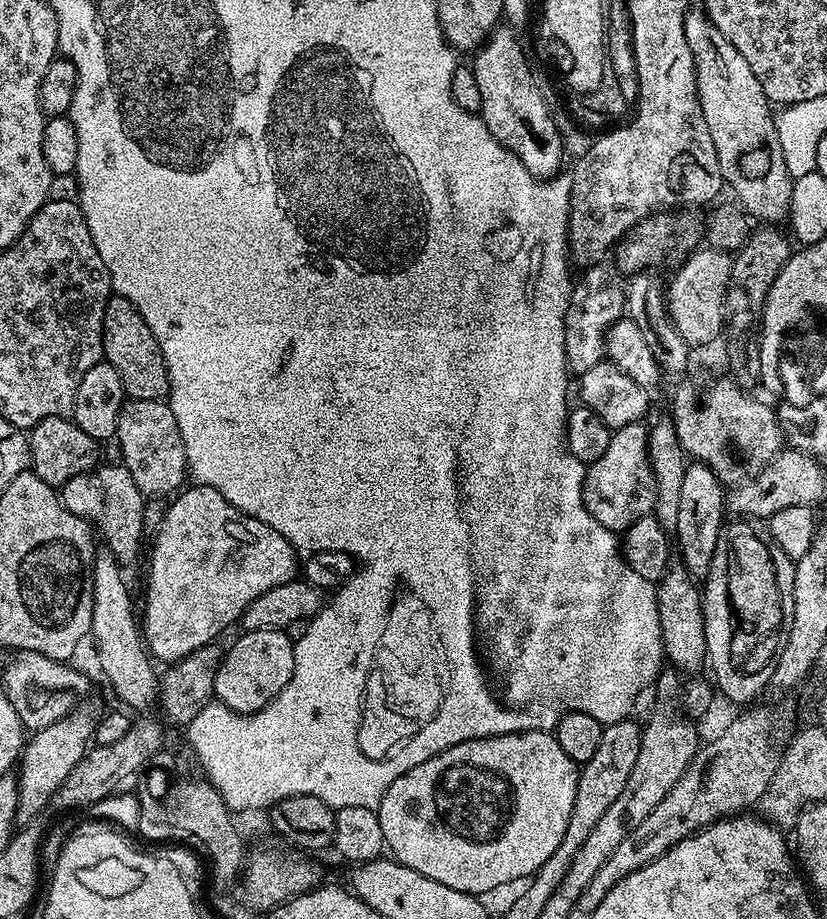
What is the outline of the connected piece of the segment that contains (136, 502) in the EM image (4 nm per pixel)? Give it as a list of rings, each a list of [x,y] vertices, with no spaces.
[[[101,463],[89,472],[70,478],[70,482],[59,489],[58,495],[64,503],[64,509],[88,521],[102,540],[104,535],[104,540],[108,543],[105,544],[107,551],[116,555],[120,565],[128,566],[136,556],[136,531],[144,528],[146,497],[138,490],[130,470],[126,470],[123,463],[115,463]]]

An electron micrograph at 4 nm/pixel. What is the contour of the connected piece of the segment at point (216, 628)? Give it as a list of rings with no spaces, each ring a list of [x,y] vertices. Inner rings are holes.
[[[193,483],[173,500],[176,501],[165,507],[160,527],[154,532],[156,541],[148,560],[148,589],[144,592],[144,622],[142,618],[142,639],[149,653],[157,661],[164,660],[165,665],[174,664],[194,650],[213,643],[215,636],[222,635],[239,621],[254,598],[262,598],[266,590],[290,582],[298,572],[297,549],[278,530],[270,530],[266,522],[242,514],[218,490]]]

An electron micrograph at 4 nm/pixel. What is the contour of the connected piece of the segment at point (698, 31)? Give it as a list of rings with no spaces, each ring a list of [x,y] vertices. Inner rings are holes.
[[[689,9],[683,25],[686,42],[694,54],[699,105],[714,141],[725,185],[732,188],[737,203],[751,219],[764,224],[779,223],[787,217],[794,177],[786,167],[772,105],[746,58],[703,11]]]

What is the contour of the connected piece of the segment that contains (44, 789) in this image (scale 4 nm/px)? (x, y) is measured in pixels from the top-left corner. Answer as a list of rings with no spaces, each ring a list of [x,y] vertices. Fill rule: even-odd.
[[[77,710],[48,727],[37,729],[25,743],[18,764],[19,786],[16,821],[19,825],[31,823],[52,801],[52,796],[66,780],[66,775],[81,761],[95,735],[95,719],[90,713]]]

